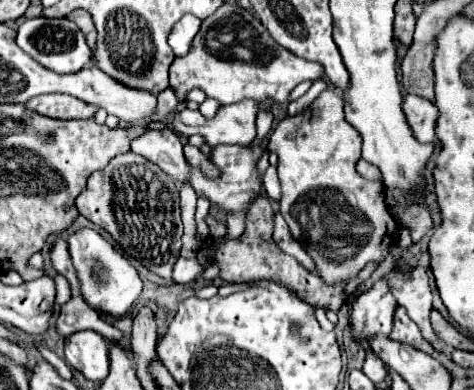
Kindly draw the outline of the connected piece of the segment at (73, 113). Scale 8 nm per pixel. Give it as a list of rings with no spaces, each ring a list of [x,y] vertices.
[[[65,93],[37,95],[27,101],[27,107],[53,119],[91,119],[97,113],[95,105],[83,103],[73,95],[65,95]]]

